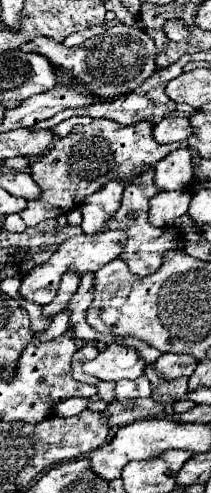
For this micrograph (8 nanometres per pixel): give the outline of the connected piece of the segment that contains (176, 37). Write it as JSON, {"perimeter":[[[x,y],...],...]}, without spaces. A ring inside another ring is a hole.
{"perimeter":[[[173,20],[173,22],[167,22],[165,34],[169,34],[169,40],[179,42],[179,40],[183,40],[189,34],[189,30],[183,24],[179,24],[179,20]]]}

